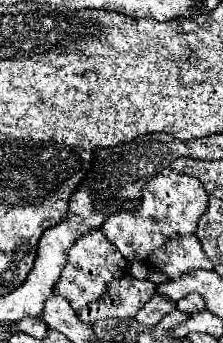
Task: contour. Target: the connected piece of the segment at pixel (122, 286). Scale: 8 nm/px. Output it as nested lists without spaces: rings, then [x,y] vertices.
[[[124,275],[122,279],[114,279],[112,283],[108,283],[108,291],[104,293],[104,299],[100,303],[90,303],[76,315],[82,323],[96,323],[110,317],[134,317],[138,309],[142,309],[144,303],[152,299],[154,293],[156,285],[152,281]]]

